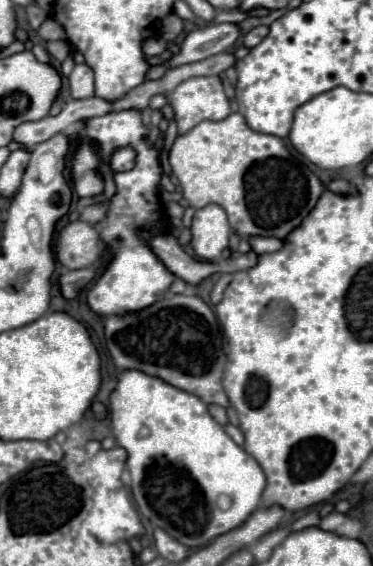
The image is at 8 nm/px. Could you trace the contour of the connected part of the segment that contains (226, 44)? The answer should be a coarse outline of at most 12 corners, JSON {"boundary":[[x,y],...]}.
{"boundary":[[212,23],[188,33],[180,51],[152,65],[146,81],[168,69],[232,49],[240,39],[234,23]]}

